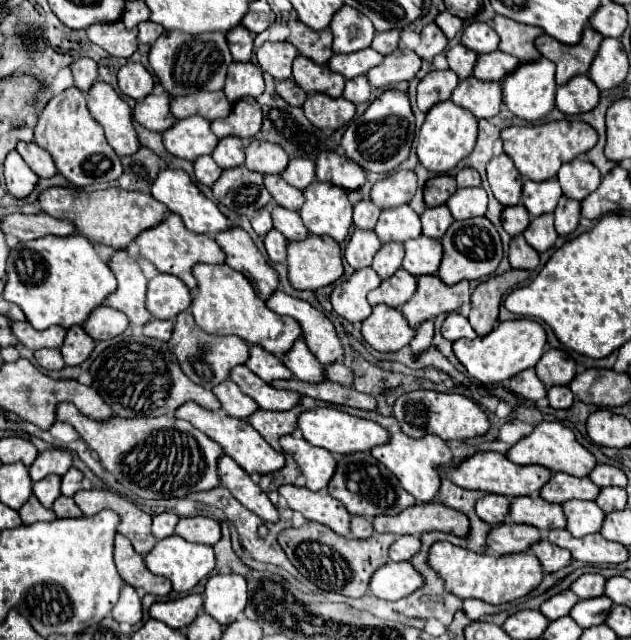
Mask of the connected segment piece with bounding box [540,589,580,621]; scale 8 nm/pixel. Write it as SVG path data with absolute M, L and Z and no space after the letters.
M568 589L568 591L560 593L560 595L554 595L554 597L548 599L546 603L542 603L540 611L542 611L550 621L556 621L556 619L560 619L560 617L566 617L566 615L570 613L570 609L572 609L578 601L580 601L580 599Z

